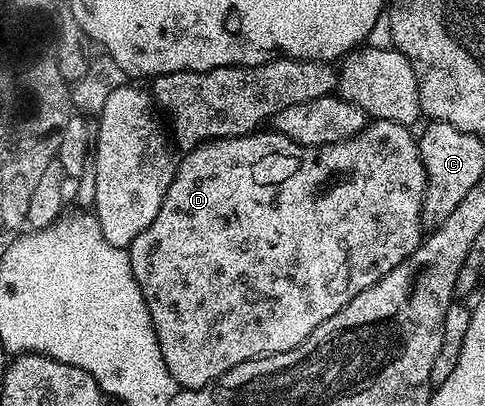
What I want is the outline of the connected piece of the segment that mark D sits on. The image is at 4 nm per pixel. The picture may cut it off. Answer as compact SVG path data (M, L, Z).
M378 118L369 121L364 130L353 138L325 146L299 146L281 134L264 133L244 134L241 138L215 138L213 142L204 142L187 151L184 159L175 163L175 174L153 222L126 247L130 268L150 312L166 368L170 368L170 376L177 387L186 390L202 388L246 360L274 356L278 352L290 352L298 348L298 344L302 344L306 336L318 328L318 324L330 320L334 312L342 312L342 308L346 308L346 304L350 304L358 292L370 288L382 280L382 276L398 268L398 264L413 254L422 241L420 213L428 175L420 159L417 135L409 127Z

